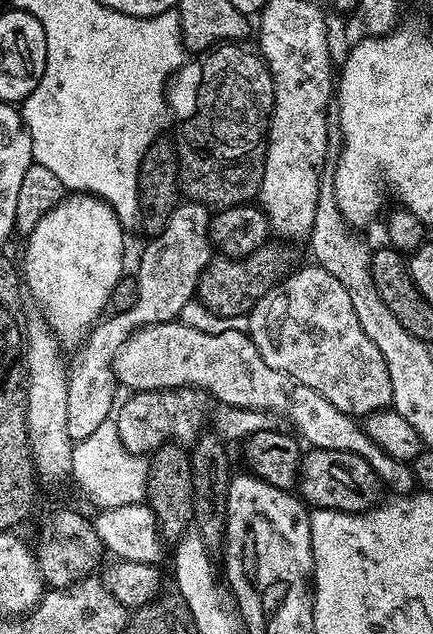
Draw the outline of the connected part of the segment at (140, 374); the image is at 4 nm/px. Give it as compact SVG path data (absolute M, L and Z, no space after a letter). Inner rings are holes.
M178 319L148 325L124 342L121 351L114 357L114 374L118 376L119 386L126 388L127 385L130 391L142 393L192 386L219 404L260 409L282 417L286 415L309 446L360 455L372 467L379 482L394 492L391 494L410 495L415 492L416 482L409 464L390 457L355 418L333 407L312 387L269 367L249 334L236 331L206 334L195 327L183 325Z

